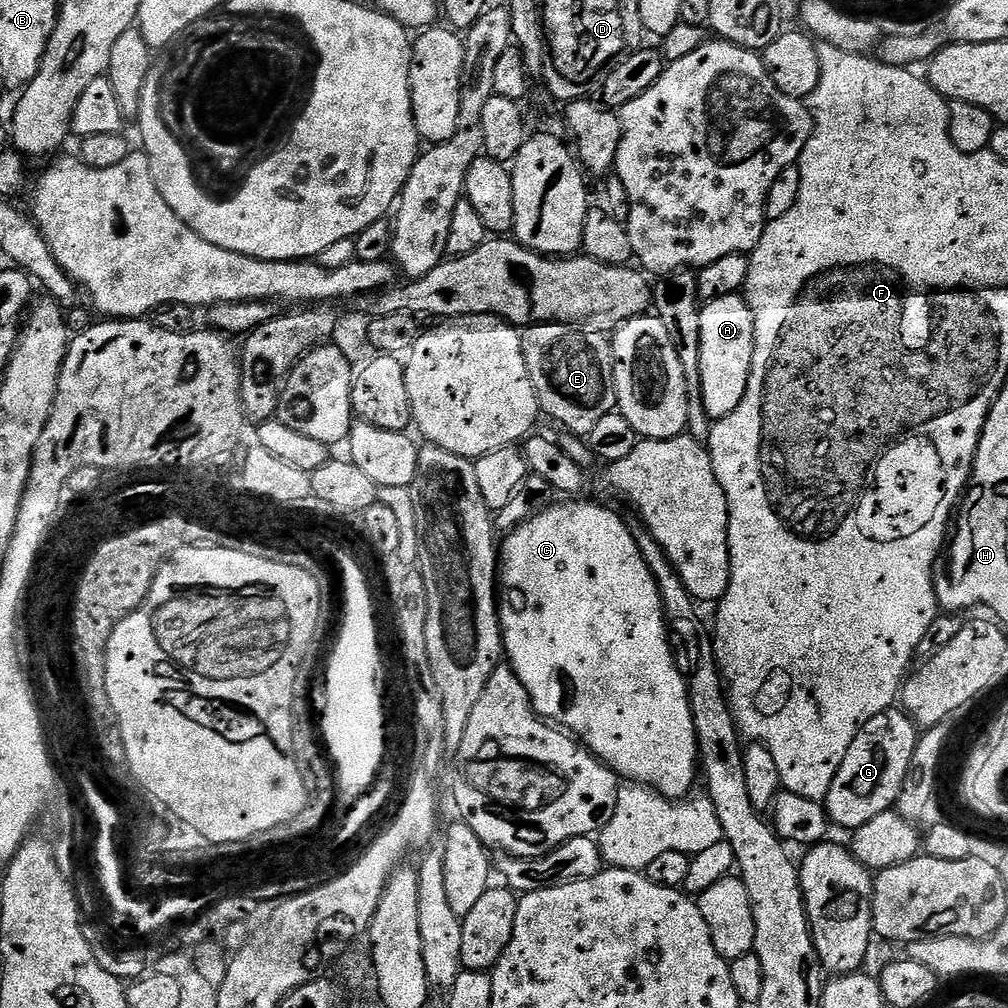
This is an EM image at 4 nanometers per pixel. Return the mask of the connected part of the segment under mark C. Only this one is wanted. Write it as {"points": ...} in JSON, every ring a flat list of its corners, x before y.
{"points":[[568,498,565,504,552,504,541,510,537,516,524,520,508,537,503,537,498,548,498,580,508,591,508,600,512,605,501,603,500,631,504,633,504,656,514,670,514,674,522,682,534,710,543,720,567,730,575,736,588,751,593,752,607,768,611,768,617,776,628,782,645,785,661,796,670,800,685,799,693,791,696,780,698,784,698,765,700,747,696,741,694,718,688,701,688,680,680,673,676,665,676,656,672,653,672,644,668,641,669,621,664,614,662,598,656,585,650,566,637,542,631,536,625,518,619,516,612,508,604,504,591,504,584,498]]}

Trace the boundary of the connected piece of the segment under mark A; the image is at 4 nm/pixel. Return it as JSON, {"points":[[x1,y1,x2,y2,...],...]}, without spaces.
{"points":[[743,295,727,296,709,300,701,307,702,358,700,377,702,378,702,406,712,421,726,418,742,402,746,386,750,382,750,362,754,350,754,318,750,306]]}

